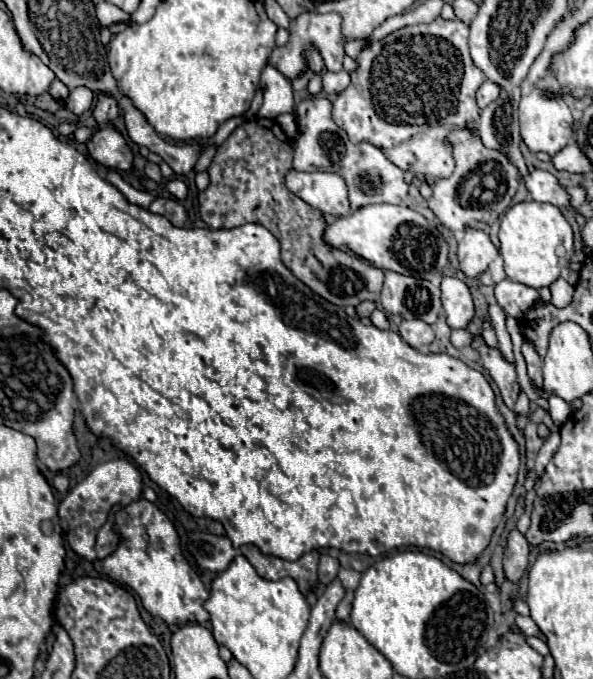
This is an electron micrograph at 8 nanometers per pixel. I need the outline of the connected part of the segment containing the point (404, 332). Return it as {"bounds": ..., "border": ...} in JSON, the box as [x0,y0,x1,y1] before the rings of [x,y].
{"bounds":[399,319,435,349],"border":[[[411,319],[411,321],[401,321],[399,325],[399,335],[403,337],[403,341],[407,345],[411,345],[413,349],[421,347],[421,345],[429,345],[433,343],[435,335],[433,335],[433,329],[421,321],[421,319]]]}

